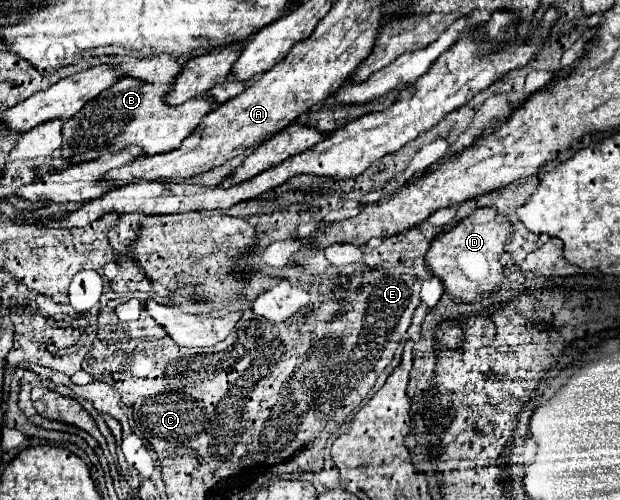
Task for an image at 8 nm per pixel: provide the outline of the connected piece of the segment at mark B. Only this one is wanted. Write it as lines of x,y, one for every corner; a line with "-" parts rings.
122,78
112,88
90,100
78,116
72,116
64,122
64,142
62,156
72,162
88,162
98,156
104,156
112,150
122,150
126,146
138,144
146,154
160,154
168,150
176,150
186,136
190,136
202,118
212,110
214,98
196,96
180,106
166,104
166,96
174,88
174,80
160,84
148,84
136,78

